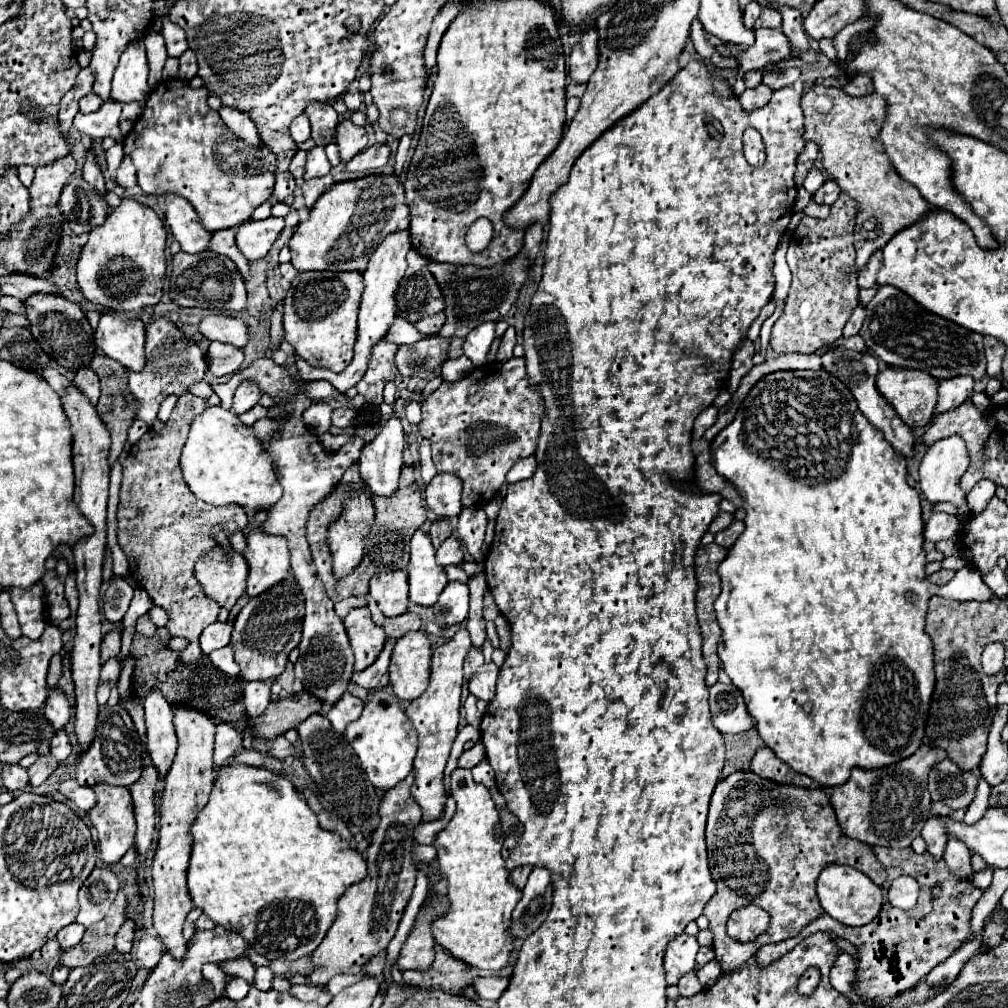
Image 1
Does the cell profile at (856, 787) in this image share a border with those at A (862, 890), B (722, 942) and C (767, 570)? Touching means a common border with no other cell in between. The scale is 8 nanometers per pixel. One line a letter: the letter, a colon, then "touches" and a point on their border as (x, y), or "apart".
A: apart
B: touches (838, 825)
C: touches (877, 768)

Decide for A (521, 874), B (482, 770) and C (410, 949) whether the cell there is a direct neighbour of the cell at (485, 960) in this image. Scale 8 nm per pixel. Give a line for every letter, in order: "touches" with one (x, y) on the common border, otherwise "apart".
A: touches (513, 882)
B: touches (476, 781)
C: touches (438, 919)

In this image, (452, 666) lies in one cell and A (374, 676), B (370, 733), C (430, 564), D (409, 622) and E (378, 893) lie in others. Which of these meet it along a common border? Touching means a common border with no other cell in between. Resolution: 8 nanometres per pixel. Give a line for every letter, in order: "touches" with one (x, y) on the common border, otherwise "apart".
A: apart
B: touches (416, 732)
C: apart
D: apart
E: touches (413, 796)

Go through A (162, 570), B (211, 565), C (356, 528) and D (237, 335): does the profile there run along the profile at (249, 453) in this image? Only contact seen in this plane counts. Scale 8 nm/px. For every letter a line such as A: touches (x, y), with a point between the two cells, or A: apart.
A: touches (184, 477)
B: apart
C: apart
D: apart

